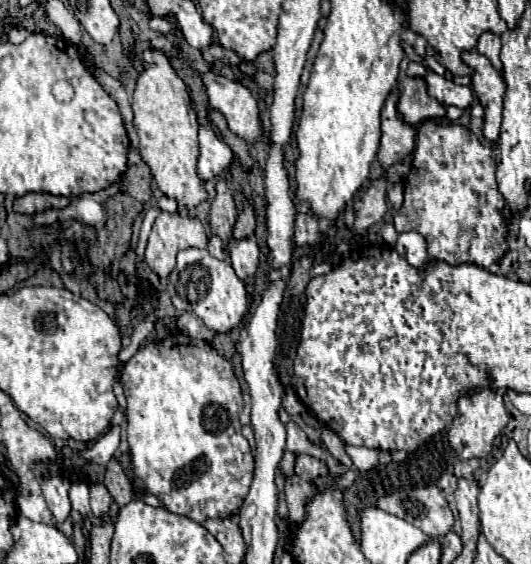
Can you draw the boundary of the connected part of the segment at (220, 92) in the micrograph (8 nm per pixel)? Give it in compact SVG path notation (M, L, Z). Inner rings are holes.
M211 69L197 71L201 75L211 109L225 115L229 129L245 141L255 141L261 135L261 119L257 99L237 81L231 81Z

